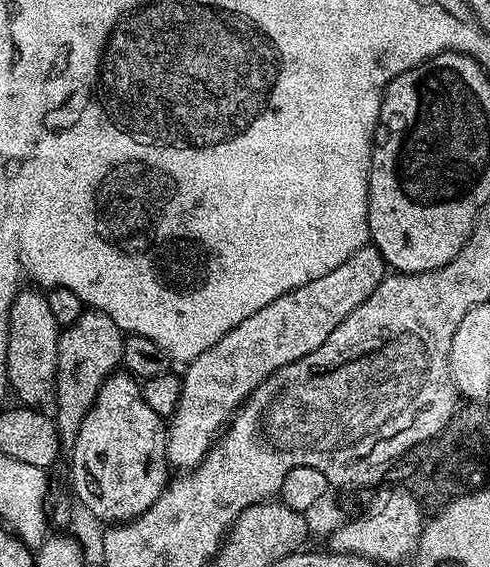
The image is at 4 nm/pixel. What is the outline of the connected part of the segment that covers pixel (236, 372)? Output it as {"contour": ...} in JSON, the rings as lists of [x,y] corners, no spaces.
{"contour":[[[368,245],[357,249],[357,253],[353,253],[353,257],[349,257],[349,261],[345,261],[341,265],[337,265],[337,269],[333,269],[333,273],[325,273],[325,277],[317,277],[317,281],[309,281],[305,285],[301,285],[297,289],[293,289],[289,293],[285,293],[281,297],[277,297],[277,301],[273,301],[269,305],[265,305],[265,309],[261,309],[257,313],[253,313],[253,317],[249,317],[245,321],[241,321],[241,325],[237,325],[229,333],[225,333],[225,337],[221,337],[221,341],[217,341],[217,345],[213,345],[209,349],[205,349],[205,353],[201,353],[196,359],[190,360],[186,364],[187,372],[182,372],[181,378],[181,401],[177,401],[177,409],[169,417],[167,423],[167,461],[172,468],[183,467],[179,469],[190,469],[196,467],[197,464],[203,462],[203,458],[209,453],[209,449],[215,444],[215,440],[219,438],[221,432],[230,424],[234,414],[247,402],[247,398],[252,395],[272,375],[275,371],[280,371],[285,365],[289,365],[295,361],[301,361],[301,357],[305,357],[309,353],[313,353],[313,349],[317,349],[324,341],[333,333],[333,329],[337,329],[337,325],[341,325],[341,321],[345,321],[345,317],[349,313],[353,313],[353,309],[357,309],[357,305],[361,305],[361,301],[365,301],[365,297],[369,297],[369,293],[373,293],[373,289],[377,289],[377,285],[381,285],[381,281],[386,279],[389,274],[387,262],[381,257],[381,253],[373,245]]]}

